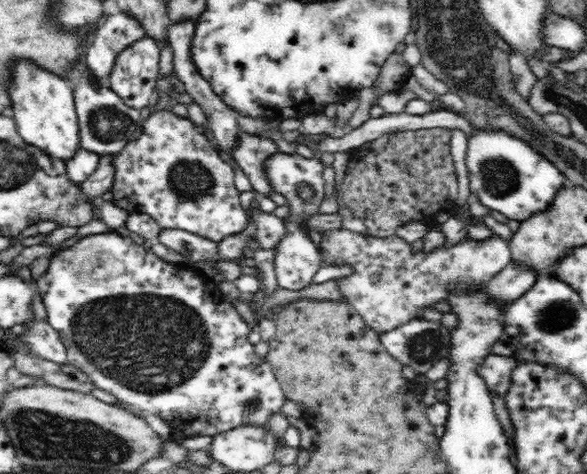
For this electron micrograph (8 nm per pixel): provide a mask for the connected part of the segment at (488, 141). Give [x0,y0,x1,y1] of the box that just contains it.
[466,127,568,222]

